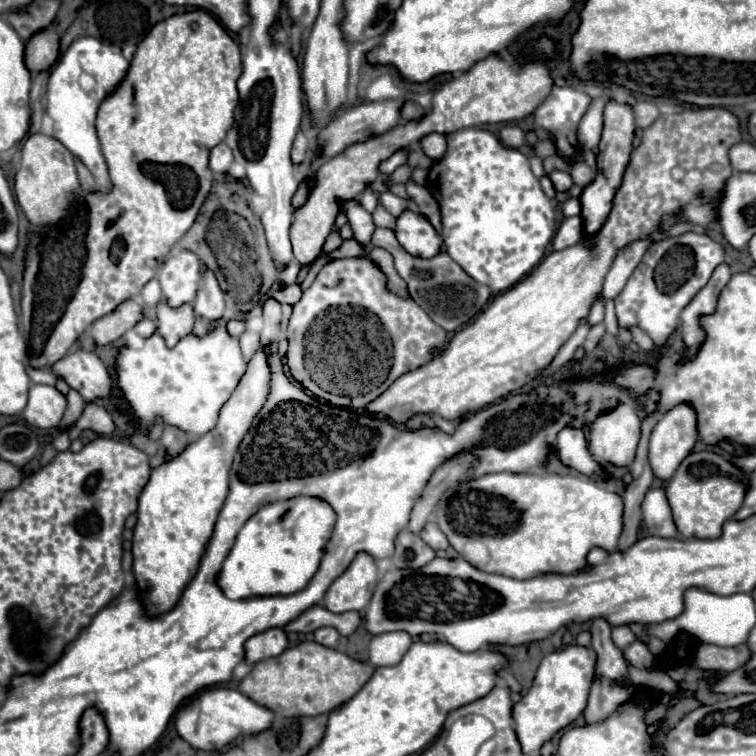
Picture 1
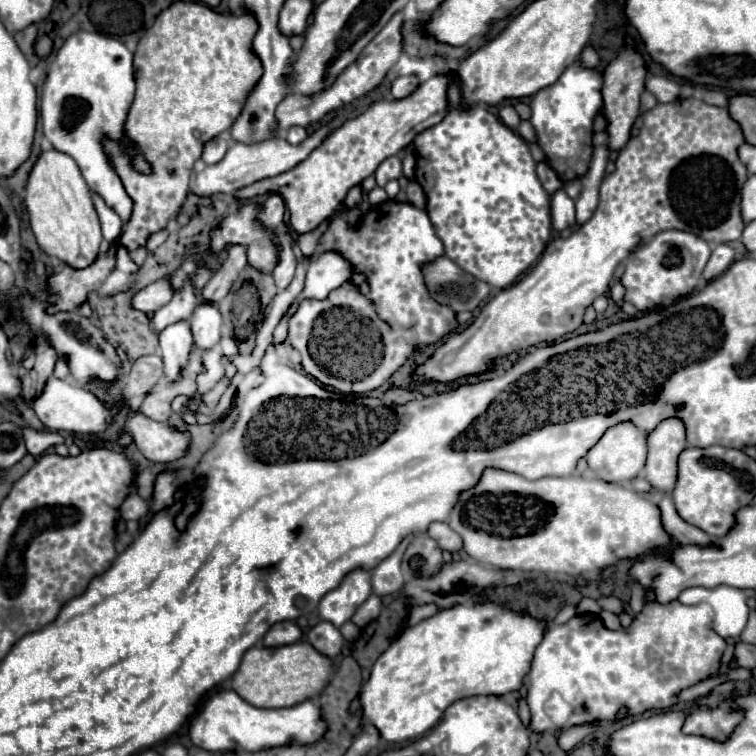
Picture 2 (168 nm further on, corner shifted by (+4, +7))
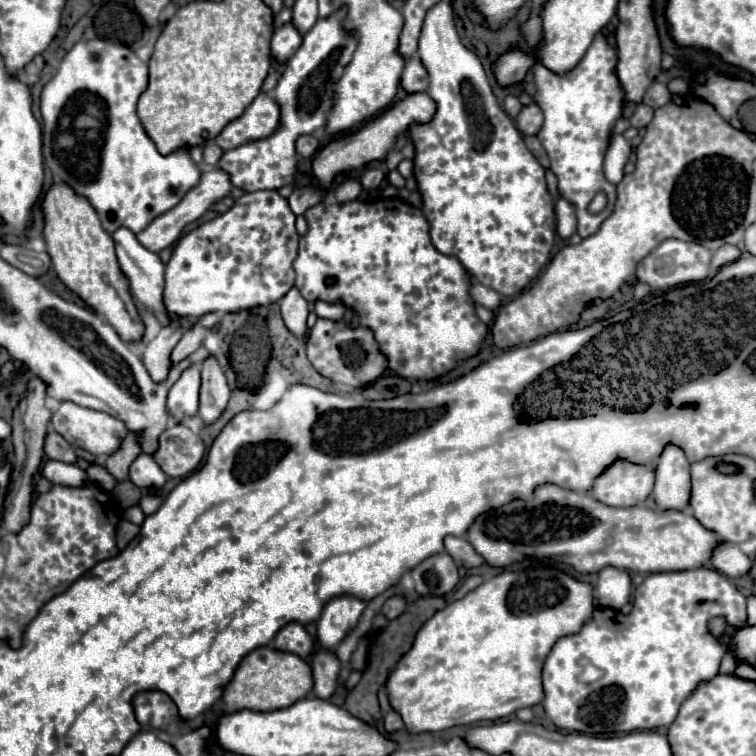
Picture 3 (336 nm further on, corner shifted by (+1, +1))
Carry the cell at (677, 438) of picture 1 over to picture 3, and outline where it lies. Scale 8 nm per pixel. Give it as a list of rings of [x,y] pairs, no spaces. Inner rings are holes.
[[[666,445],[656,461],[652,497],[660,509],[686,509],[690,499],[690,463],[678,445]]]

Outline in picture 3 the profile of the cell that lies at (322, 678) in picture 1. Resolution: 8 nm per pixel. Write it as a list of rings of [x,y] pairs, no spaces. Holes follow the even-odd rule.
[[[258,647],[248,653],[242,663],[238,665],[234,679],[226,685],[222,695],[222,709],[224,711],[238,711],[238,707],[246,707],[250,711],[276,711],[294,705],[296,701],[304,699],[314,689],[312,669],[310,665],[294,655],[276,651],[272,647]]]

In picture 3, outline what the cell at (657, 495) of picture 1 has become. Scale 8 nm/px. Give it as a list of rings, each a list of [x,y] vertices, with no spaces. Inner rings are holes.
[[[720,541],[714,547],[710,563],[730,577],[744,577],[750,571],[750,557],[728,541]]]

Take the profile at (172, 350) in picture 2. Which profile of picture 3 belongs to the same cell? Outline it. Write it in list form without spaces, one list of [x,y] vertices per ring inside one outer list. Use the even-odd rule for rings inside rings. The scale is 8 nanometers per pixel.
[[[190,365],[182,371],[180,379],[170,387],[166,407],[174,419],[194,417],[198,413],[198,389],[200,389],[200,369]]]

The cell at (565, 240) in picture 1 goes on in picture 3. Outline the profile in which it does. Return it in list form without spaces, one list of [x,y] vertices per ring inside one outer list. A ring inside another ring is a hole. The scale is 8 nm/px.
[[[614,135],[610,139],[610,145],[608,145],[608,151],[604,155],[604,177],[612,183],[618,183],[624,175],[624,165],[628,161],[628,155],[630,155],[632,147],[630,143],[622,137],[622,135]]]

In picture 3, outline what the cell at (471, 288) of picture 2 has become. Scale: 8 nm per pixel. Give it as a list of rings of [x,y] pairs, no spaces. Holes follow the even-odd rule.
[[[472,283],[470,285],[470,297],[472,297],[472,301],[476,303],[476,305],[482,305],[482,307],[486,307],[486,309],[498,309],[498,305],[500,305],[500,295],[494,291],[494,289],[490,289],[490,287],[486,287],[486,285],[482,285],[482,283]]]

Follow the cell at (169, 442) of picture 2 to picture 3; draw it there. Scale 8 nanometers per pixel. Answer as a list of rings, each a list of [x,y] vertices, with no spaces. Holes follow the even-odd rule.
[[[182,423],[170,425],[158,437],[158,449],[152,459],[168,477],[186,477],[198,469],[204,457],[204,443],[198,433]]]

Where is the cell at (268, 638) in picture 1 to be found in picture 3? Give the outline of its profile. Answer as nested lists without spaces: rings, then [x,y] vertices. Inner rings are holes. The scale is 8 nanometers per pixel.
[[[288,623],[274,637],[274,649],[296,653],[300,657],[308,657],[314,649],[314,639],[306,633],[300,623]]]

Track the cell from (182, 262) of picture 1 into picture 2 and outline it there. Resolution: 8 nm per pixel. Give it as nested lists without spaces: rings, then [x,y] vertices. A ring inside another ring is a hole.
[[[187,283],[183,289],[175,291],[173,299],[165,307],[161,307],[159,311],[153,313],[153,319],[151,319],[153,333],[161,333],[167,325],[173,325],[175,321],[187,321],[197,303],[199,303],[199,299],[197,299],[193,287]]]

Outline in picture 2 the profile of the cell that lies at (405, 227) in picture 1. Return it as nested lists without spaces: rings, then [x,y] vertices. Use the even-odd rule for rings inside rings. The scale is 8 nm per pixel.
[[[387,199],[381,205],[371,207],[363,215],[363,229],[361,229],[361,221],[355,227],[349,227],[349,223],[343,217],[333,217],[327,231],[319,237],[319,253],[327,253],[327,251],[335,251],[335,253],[343,255],[349,261],[353,273],[365,275],[365,281],[369,283],[369,299],[377,307],[381,321],[387,321],[389,325],[397,325],[397,329],[401,329],[401,331],[415,329],[417,349],[435,345],[445,335],[449,335],[451,331],[457,329],[457,325],[459,325],[457,313],[449,305],[439,305],[437,301],[433,301],[433,297],[429,295],[429,289],[423,281],[423,265],[429,261],[435,261],[437,257],[443,255],[443,243],[435,235],[429,215],[423,209],[417,209],[411,203]]]

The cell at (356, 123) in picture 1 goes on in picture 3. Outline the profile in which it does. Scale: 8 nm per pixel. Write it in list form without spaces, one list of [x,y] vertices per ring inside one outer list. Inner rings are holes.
[[[216,167],[216,169],[204,171],[204,173],[200,175],[198,185],[192,187],[192,189],[186,193],[186,197],[184,197],[174,209],[170,209],[168,213],[156,217],[144,231],[140,231],[140,233],[136,235],[138,241],[140,241],[146,249],[150,249],[150,251],[154,251],[154,253],[158,253],[160,249],[170,247],[172,243],[176,243],[176,241],[180,239],[182,229],[184,229],[188,223],[192,223],[192,221],[196,221],[198,217],[202,217],[214,203],[218,203],[220,199],[224,199],[226,195],[230,195],[230,191],[232,191],[232,181],[230,181],[230,175],[228,175],[224,169]]]

